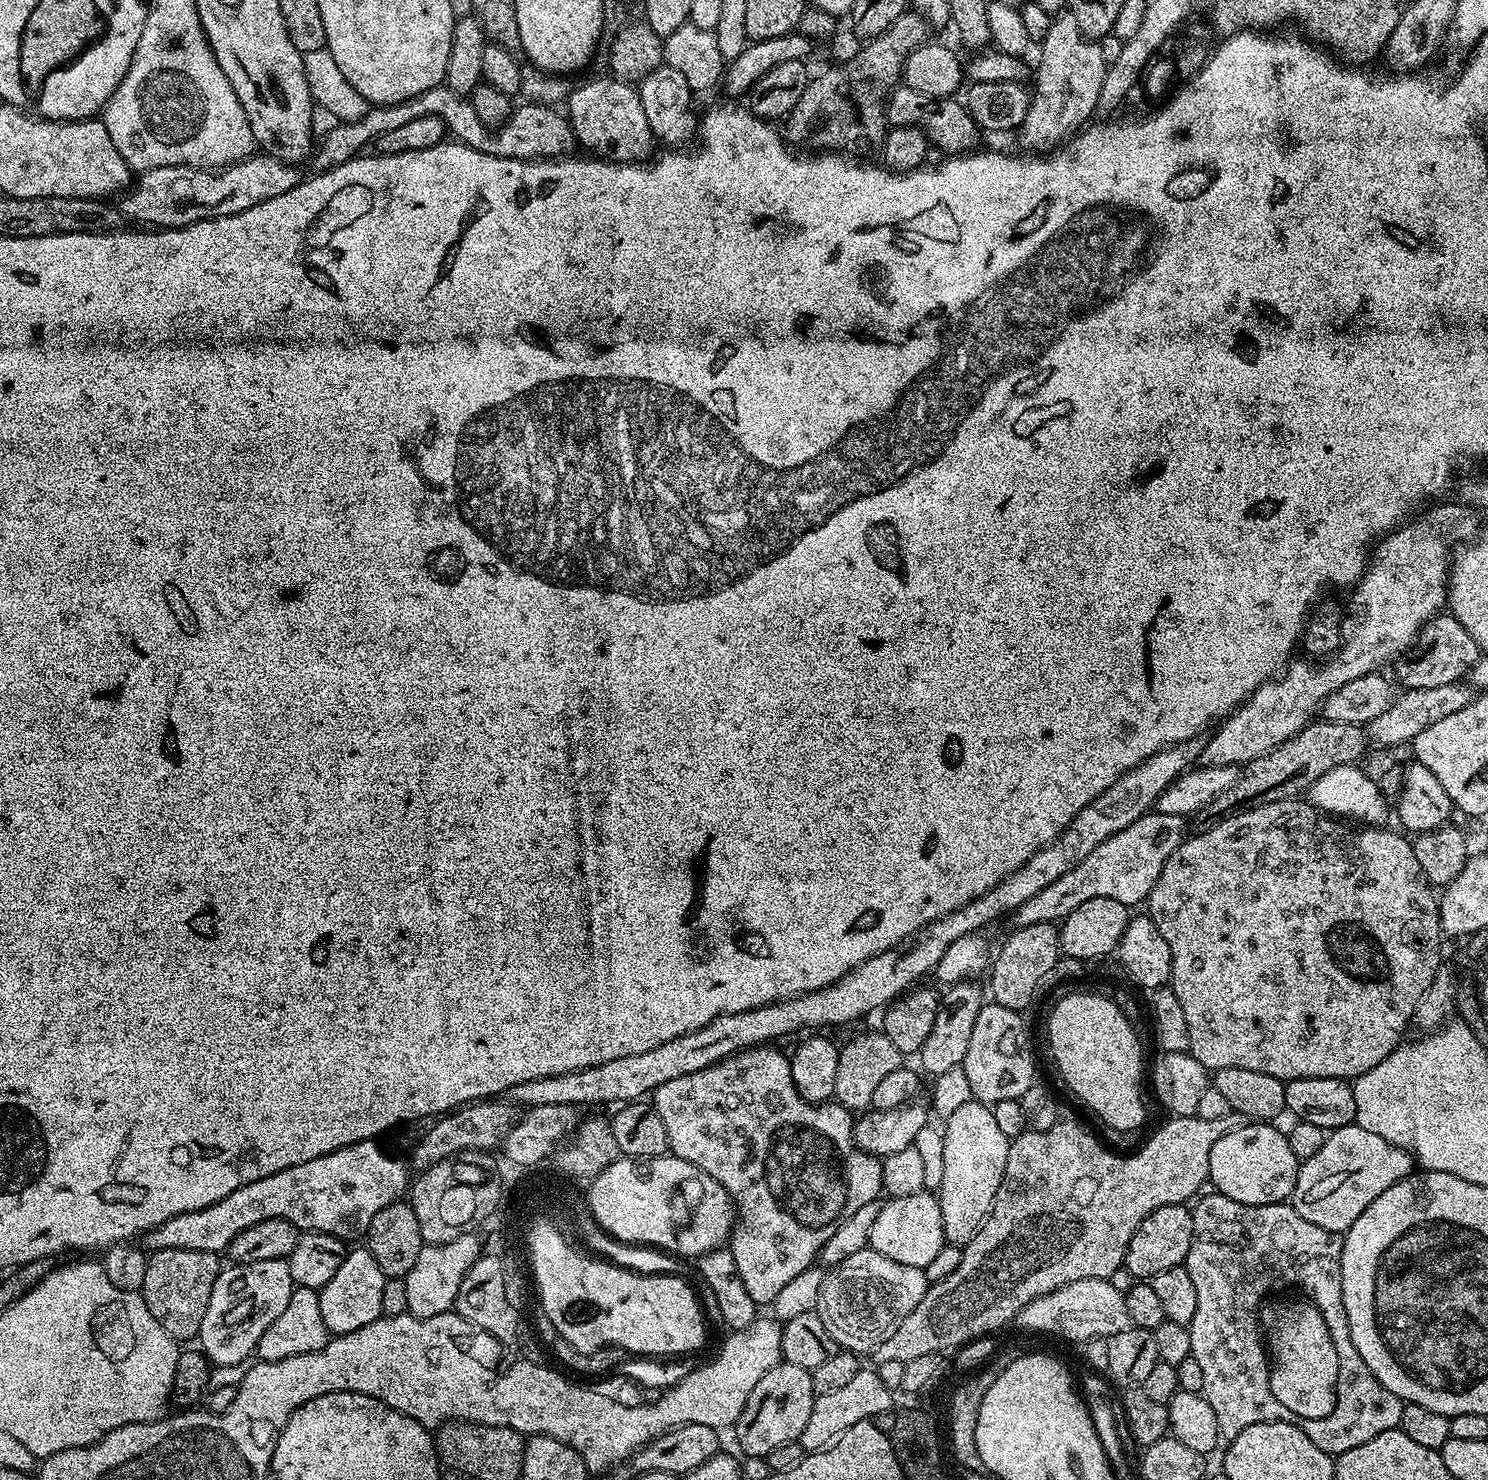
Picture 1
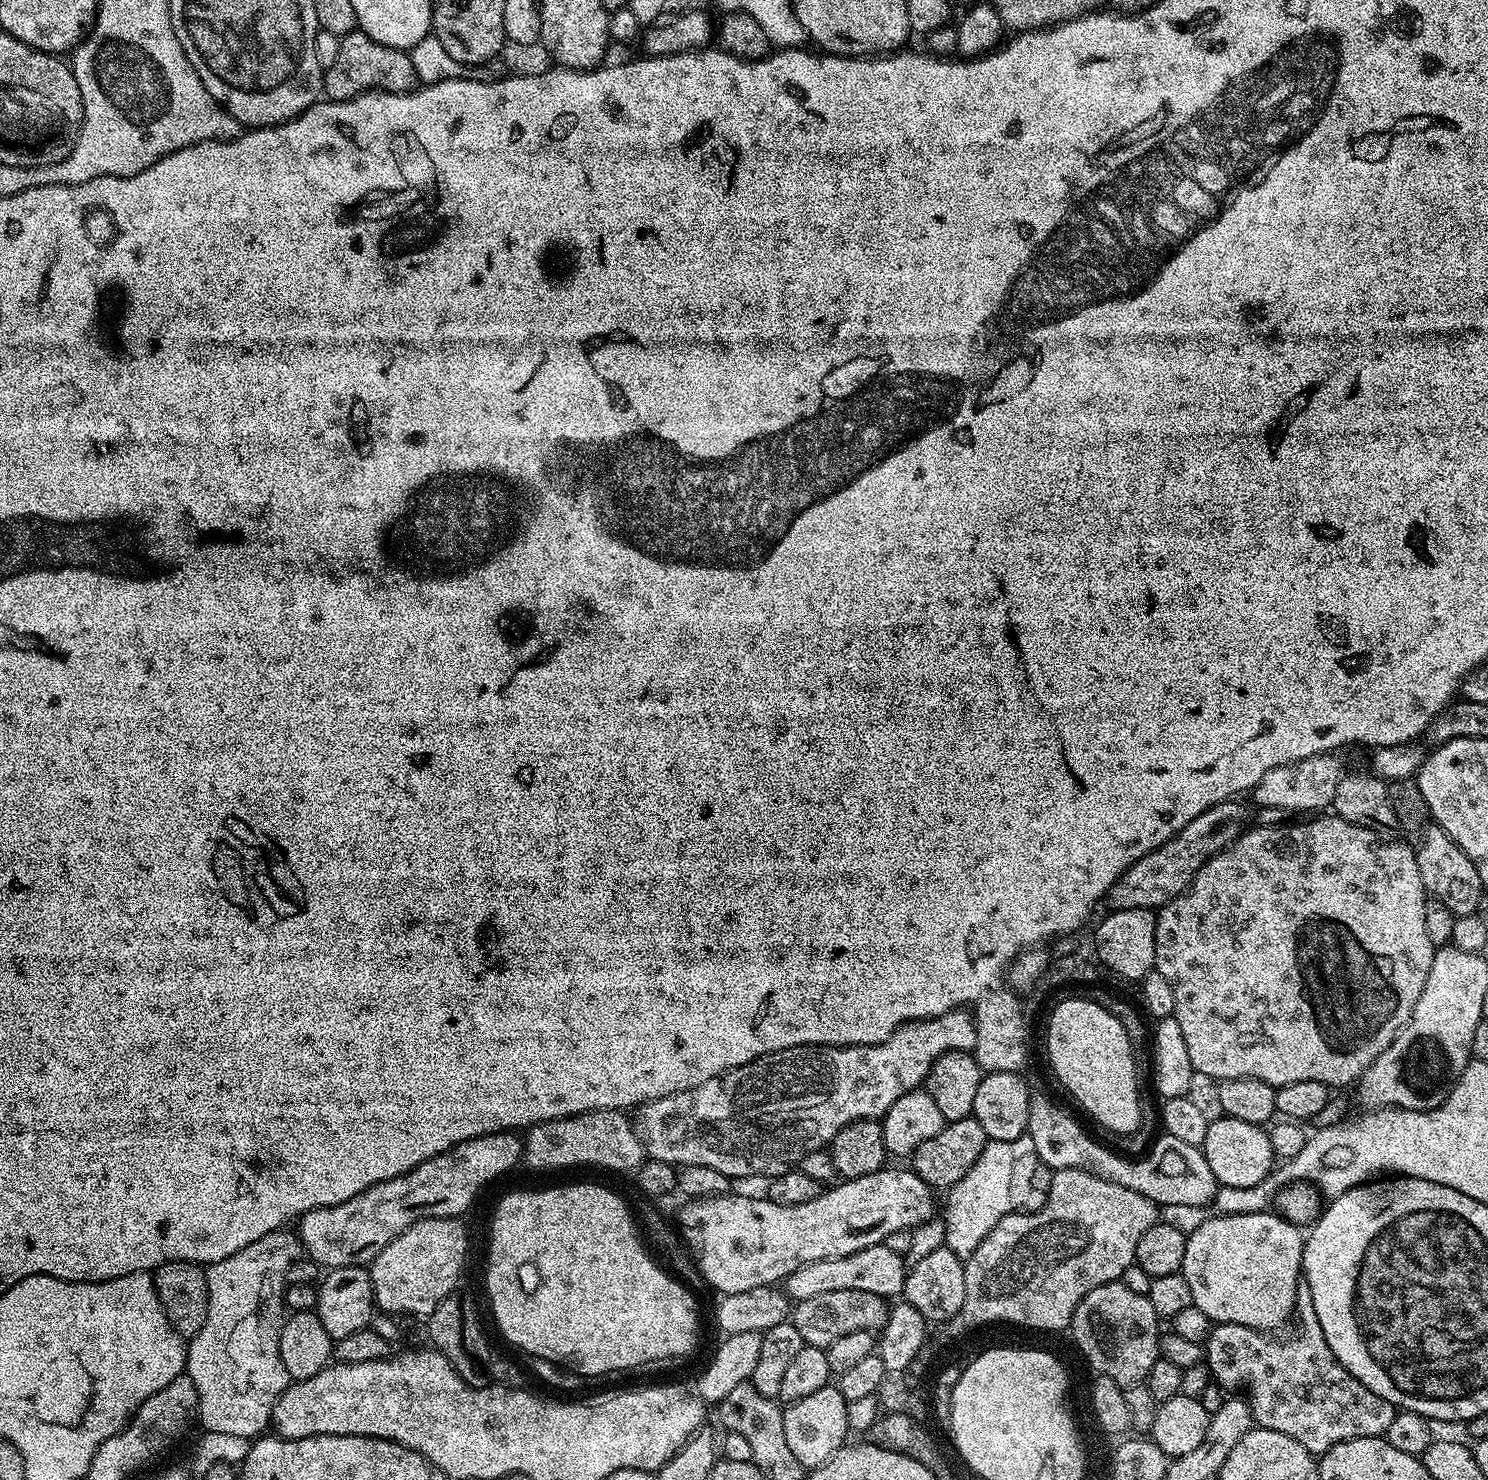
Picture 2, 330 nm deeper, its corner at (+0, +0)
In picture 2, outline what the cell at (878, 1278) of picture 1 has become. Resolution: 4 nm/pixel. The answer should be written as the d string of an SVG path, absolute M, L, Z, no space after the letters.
M829 1290L827 1294L814 1294L814 1298L799 1301L790 1320L798 1334L802 1334L805 1345L827 1349L842 1334L879 1333L888 1320L889 1311L889 1301L878 1294L870 1294L866 1290Z

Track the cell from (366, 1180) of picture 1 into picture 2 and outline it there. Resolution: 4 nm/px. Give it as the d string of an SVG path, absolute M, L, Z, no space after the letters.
M515 1131L495 1132L489 1136L479 1136L473 1140L462 1142L458 1147L451 1148L449 1152L443 1152L418 1166L414 1166L414 1170L410 1170L404 1176L390 1178L386 1182L378 1182L346 1202L335 1204L329 1208L315 1208L305 1216L299 1217L298 1235L303 1251L317 1264L328 1270L345 1268L355 1264L371 1265L372 1259L387 1244L394 1242L394 1238L398 1238L398 1234L402 1234L402 1230L406 1230L414 1222L426 1218L442 1218L443 1216L463 1217L463 1212L475 1202L476 1195L491 1180L506 1175L516 1163L519 1165L523 1154L523 1139Z

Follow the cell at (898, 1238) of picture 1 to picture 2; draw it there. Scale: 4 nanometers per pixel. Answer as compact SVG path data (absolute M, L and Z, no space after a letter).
M882 1243L870 1246L866 1250L858 1250L854 1254L846 1254L842 1258L810 1262L794 1270L794 1274L790 1274L786 1281L786 1292L796 1302L814 1298L814 1294L827 1294L829 1290L866 1290L870 1294L896 1298L904 1291L905 1275L903 1255L890 1250L887 1243Z

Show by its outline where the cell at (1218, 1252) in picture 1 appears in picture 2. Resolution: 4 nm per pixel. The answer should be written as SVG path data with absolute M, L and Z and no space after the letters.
M1303 1278L1296 1287L1294 1316L1297 1324L1292 1348L1286 1341L1271 1340L1268 1337L1271 1335L1254 1328L1216 1324L1204 1344L1213 1381L1224 1390L1248 1388L1246 1399L1253 1421L1261 1428L1278 1430L1278 1434L1294 1438L1294 1442L1313 1454L1326 1453L1338 1442L1354 1438L1383 1437L1384 1432L1390 1430L1390 1422L1394 1422L1397 1408L1386 1402L1386 1398L1378 1398L1374 1390L1366 1390L1366 1386L1334 1358L1330 1346L1326 1346L1322 1326L1318 1326L1310 1282Z

